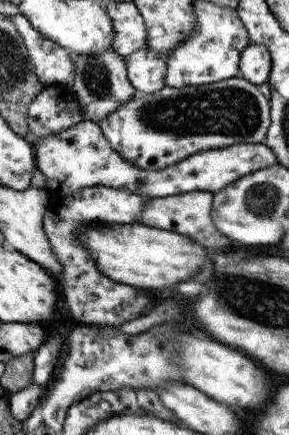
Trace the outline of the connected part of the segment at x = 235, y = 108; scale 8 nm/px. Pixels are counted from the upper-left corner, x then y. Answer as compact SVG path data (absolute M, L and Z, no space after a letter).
M238 76L199 86L186 86L180 89L165 86L154 94L137 94L128 102L123 102L112 114L98 122L102 134L109 145L122 158L142 170L160 170L172 166L193 154L204 150L222 148L234 144L258 144L270 126L269 100L252 84Z

